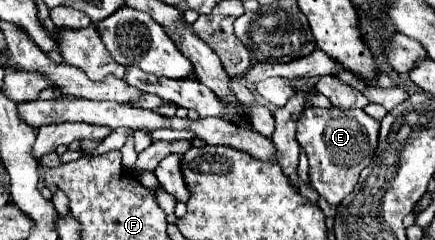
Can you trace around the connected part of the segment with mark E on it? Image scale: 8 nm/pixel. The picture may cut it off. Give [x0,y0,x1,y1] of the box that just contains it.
[296,107,380,205]

